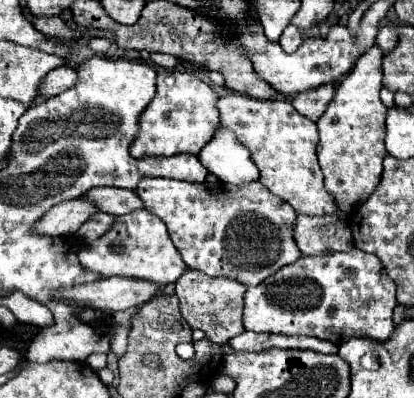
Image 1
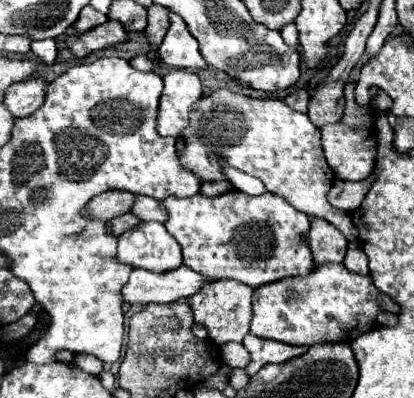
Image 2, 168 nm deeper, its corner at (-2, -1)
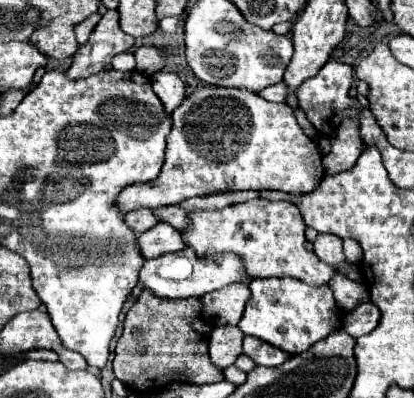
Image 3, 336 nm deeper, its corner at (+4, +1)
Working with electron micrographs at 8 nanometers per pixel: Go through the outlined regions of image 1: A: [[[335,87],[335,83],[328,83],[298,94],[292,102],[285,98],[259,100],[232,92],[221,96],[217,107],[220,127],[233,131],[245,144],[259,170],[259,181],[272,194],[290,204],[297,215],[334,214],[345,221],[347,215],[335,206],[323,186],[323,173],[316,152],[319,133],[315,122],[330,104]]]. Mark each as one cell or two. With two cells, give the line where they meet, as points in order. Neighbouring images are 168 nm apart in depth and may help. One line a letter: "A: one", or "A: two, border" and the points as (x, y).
A: two, border (291, 102), (291, 105), (299, 113), (314, 122)

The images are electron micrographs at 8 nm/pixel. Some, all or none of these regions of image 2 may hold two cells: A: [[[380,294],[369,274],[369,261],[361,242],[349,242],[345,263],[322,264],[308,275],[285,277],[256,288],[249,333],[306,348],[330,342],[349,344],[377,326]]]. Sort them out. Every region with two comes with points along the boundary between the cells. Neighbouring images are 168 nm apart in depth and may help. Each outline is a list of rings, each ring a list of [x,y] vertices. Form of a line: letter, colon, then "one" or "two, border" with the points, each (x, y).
A: two, border (344, 263), (353, 272), (368, 274)

